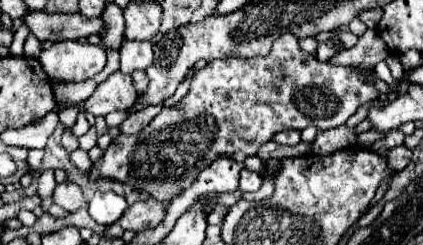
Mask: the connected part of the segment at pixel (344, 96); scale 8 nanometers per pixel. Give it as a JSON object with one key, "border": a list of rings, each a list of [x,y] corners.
{"border":[[[283,34],[275,40],[269,56],[263,58],[221,58],[209,62],[205,68],[197,70],[191,80],[189,94],[177,106],[163,106],[161,114],[137,136],[119,136],[109,144],[103,158],[91,168],[91,180],[115,178],[129,184],[135,190],[147,192],[161,202],[171,202],[181,190],[189,188],[199,172],[203,172],[211,162],[227,154],[237,162],[243,162],[247,156],[253,156],[259,146],[271,140],[273,134],[281,130],[303,130],[307,126],[317,126],[319,130],[337,128],[347,122],[349,116],[357,112],[359,106],[375,100],[379,96],[377,88],[363,82],[357,72],[347,66],[329,68],[323,62],[317,62],[315,56],[299,50],[297,38]]]}

